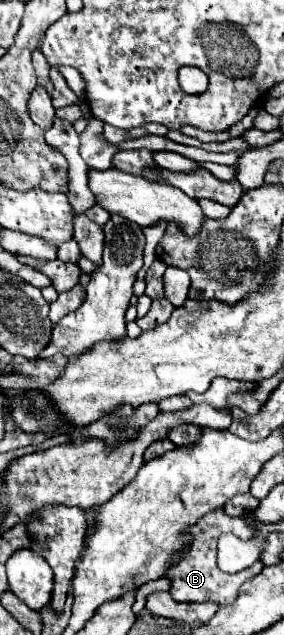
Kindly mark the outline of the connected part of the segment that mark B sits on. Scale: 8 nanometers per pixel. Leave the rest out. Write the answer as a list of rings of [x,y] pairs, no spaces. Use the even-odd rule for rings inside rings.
[[[216,509],[216,511],[210,511],[206,513],[190,531],[194,535],[194,543],[184,551],[184,557],[178,565],[170,567],[170,573],[166,575],[170,581],[172,581],[172,589],[170,589],[170,595],[176,599],[176,601],[206,601],[206,599],[214,599],[218,601],[220,605],[228,605],[230,601],[234,601],[234,597],[238,595],[238,589],[244,581],[248,581],[250,577],[258,575],[262,571],[262,563],[254,563],[252,567],[240,571],[240,573],[234,573],[234,575],[228,575],[224,571],[220,571],[218,563],[216,563],[216,543],[218,543],[218,537],[224,535],[224,533],[234,533],[236,537],[240,539],[250,539],[254,535],[254,531],[244,523],[242,517],[230,517],[226,515],[224,509]]]

